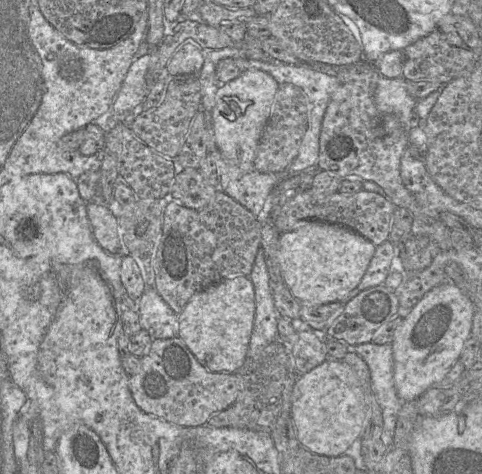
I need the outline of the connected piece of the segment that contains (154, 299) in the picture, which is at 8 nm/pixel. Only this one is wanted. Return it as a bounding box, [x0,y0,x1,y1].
[138,287,179,339]

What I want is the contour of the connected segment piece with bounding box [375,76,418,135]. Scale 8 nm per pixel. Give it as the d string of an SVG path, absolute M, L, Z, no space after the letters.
M380 76L376 91L375 105L380 114L396 115L407 135L410 131L410 117L418 100L407 91L407 81L403 78L390 79Z

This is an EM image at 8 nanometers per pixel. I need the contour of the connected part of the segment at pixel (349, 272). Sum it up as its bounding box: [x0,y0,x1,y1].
[278,220,376,304]

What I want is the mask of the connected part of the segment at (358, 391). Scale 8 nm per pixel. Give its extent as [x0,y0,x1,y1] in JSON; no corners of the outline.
[291,358,370,457]

